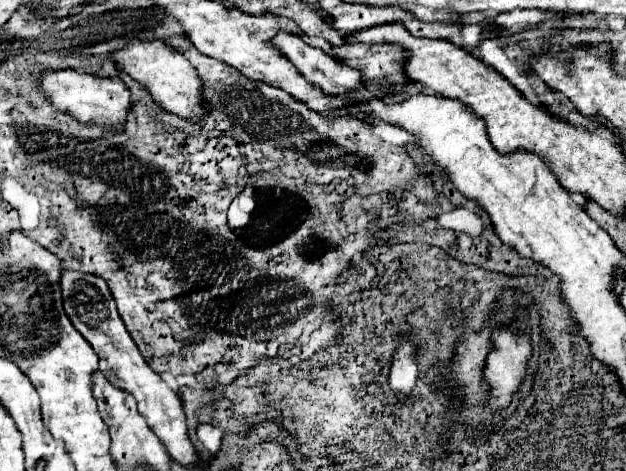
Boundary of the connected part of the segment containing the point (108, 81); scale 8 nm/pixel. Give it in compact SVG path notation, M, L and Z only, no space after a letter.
M76 70L46 72L42 78L42 92L48 96L54 108L72 114L76 120L82 120L84 124L114 128L114 132L124 130L126 116L130 112L130 92L126 90L120 78L98 78Z

